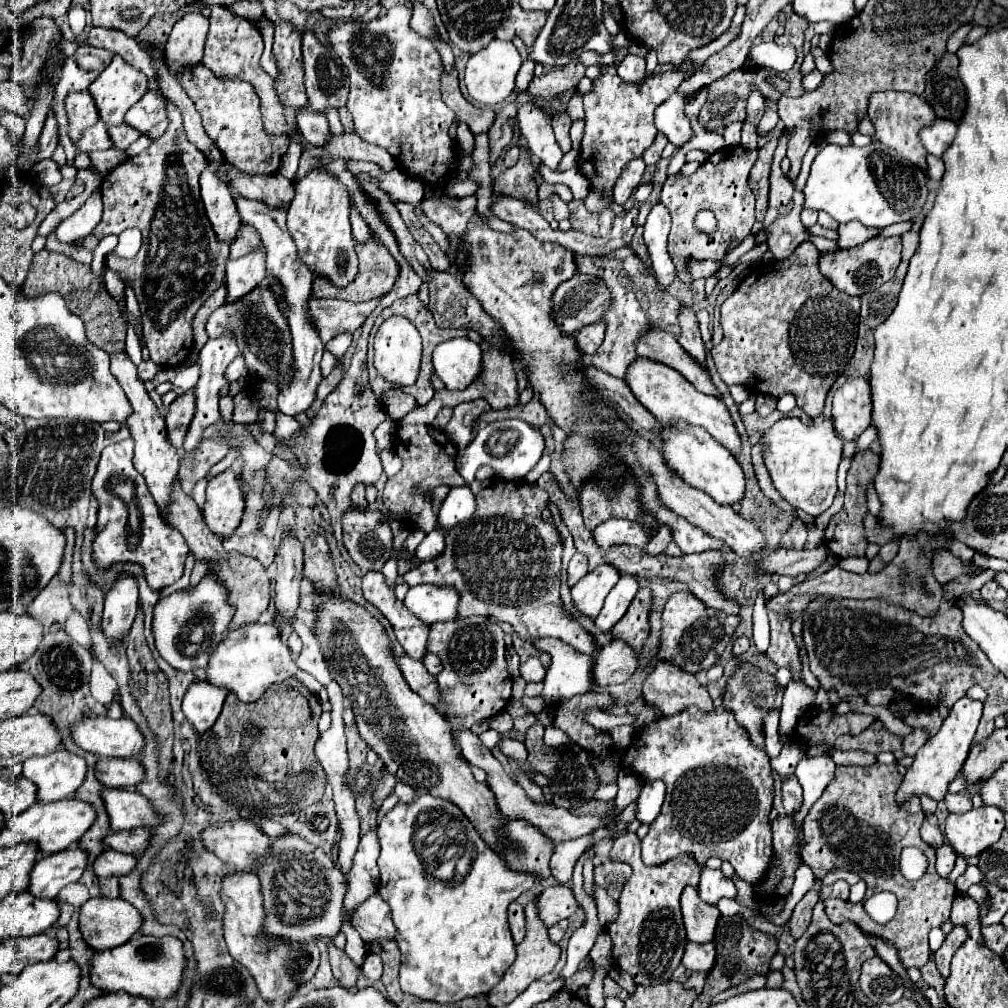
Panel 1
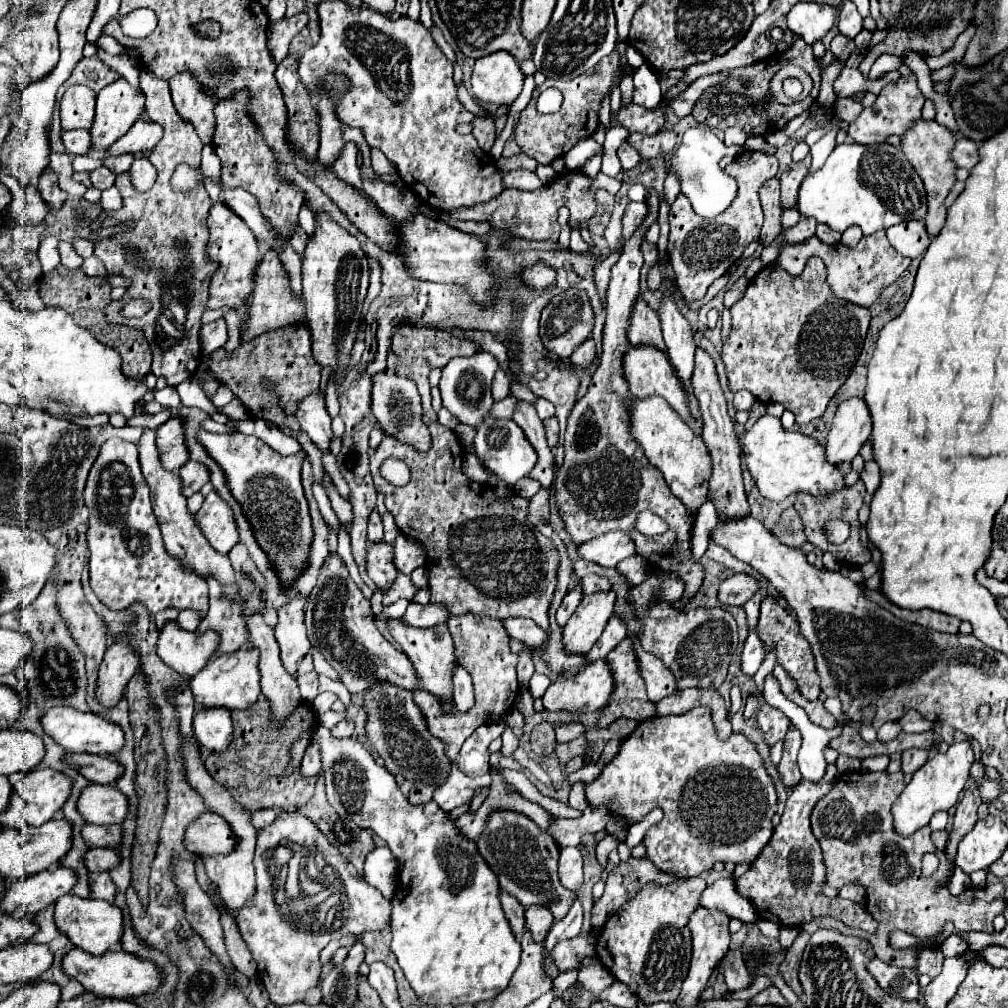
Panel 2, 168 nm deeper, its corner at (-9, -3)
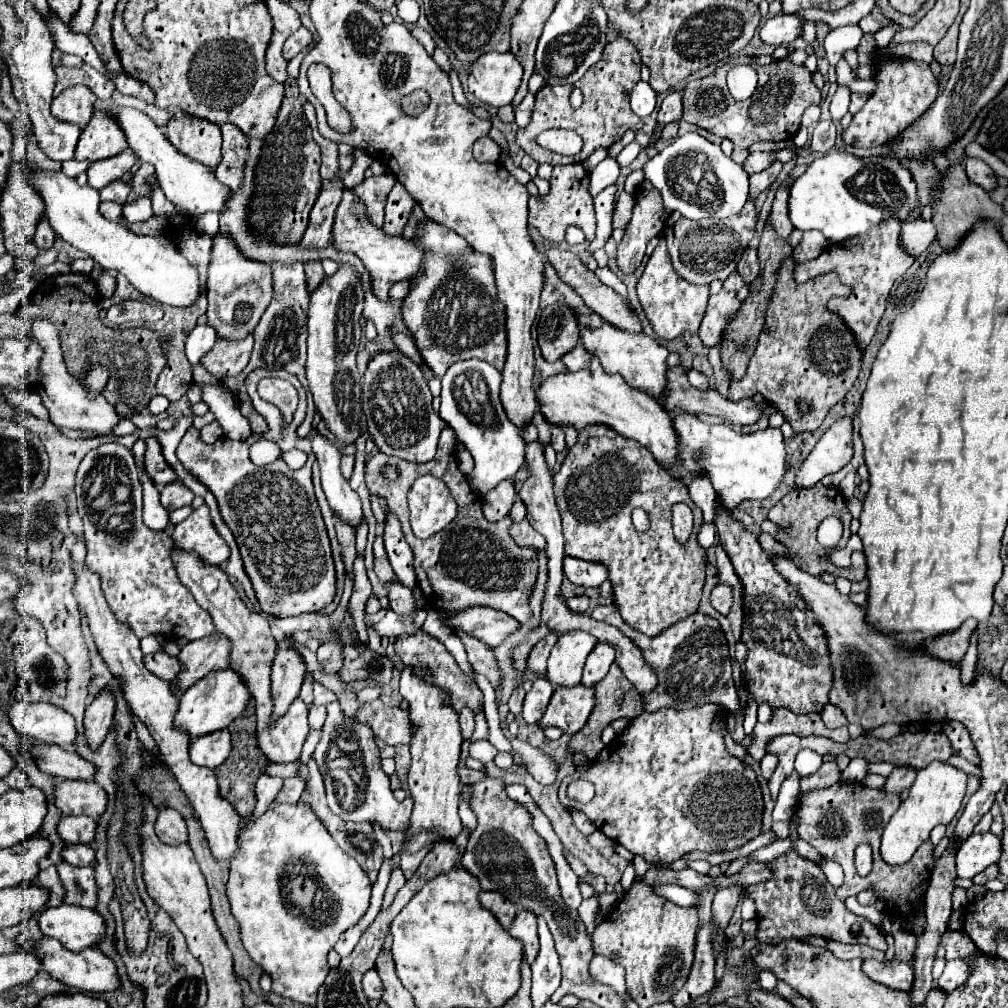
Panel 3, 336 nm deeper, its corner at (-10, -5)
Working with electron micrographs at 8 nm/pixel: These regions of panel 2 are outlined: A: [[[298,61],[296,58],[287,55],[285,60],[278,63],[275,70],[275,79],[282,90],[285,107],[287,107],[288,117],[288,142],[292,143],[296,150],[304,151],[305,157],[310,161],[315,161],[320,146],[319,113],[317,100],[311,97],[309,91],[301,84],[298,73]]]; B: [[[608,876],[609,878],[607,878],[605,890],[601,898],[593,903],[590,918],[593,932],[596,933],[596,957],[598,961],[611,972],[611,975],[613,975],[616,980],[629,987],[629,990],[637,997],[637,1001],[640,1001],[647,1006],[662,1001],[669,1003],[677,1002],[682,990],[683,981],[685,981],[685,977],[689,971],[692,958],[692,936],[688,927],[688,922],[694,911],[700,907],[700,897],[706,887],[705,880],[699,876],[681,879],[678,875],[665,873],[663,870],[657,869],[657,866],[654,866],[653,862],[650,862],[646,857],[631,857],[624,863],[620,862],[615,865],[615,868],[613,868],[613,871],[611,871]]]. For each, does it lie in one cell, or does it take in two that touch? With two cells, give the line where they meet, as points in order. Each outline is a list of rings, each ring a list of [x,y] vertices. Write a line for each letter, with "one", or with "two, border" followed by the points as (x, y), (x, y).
A: one
B: two, border (682, 880), (664, 885), (653, 882), (647, 883), (615, 911), (596, 933)

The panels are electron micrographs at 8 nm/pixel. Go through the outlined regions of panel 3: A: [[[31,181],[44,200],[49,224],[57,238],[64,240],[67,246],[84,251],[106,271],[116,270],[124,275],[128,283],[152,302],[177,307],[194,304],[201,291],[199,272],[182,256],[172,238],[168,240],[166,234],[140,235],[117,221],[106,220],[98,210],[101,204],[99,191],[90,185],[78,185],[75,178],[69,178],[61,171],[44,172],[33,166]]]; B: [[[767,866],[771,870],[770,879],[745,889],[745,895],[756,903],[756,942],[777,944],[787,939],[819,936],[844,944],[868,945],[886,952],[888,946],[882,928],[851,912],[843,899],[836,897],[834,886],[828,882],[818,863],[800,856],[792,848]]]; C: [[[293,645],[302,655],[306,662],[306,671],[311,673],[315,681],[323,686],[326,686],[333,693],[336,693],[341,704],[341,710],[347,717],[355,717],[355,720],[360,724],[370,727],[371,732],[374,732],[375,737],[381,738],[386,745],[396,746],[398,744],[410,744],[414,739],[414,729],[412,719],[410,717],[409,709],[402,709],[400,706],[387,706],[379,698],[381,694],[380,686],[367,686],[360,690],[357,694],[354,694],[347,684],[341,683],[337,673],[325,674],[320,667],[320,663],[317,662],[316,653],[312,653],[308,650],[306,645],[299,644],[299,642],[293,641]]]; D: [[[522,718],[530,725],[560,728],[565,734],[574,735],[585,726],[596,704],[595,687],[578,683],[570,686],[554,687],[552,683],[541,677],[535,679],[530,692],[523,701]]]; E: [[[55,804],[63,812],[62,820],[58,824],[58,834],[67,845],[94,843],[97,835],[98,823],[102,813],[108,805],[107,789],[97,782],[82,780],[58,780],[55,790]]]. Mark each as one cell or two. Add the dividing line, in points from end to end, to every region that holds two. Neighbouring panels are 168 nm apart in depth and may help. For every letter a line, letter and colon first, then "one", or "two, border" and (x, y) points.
A: one
B: one
C: two, border (356, 694), (356, 700), (360, 704), (377, 699)
D: two, border (554, 687), (546, 706), (538, 724)
E: two, border (63, 816), (83, 814), (90, 815), (96, 820)

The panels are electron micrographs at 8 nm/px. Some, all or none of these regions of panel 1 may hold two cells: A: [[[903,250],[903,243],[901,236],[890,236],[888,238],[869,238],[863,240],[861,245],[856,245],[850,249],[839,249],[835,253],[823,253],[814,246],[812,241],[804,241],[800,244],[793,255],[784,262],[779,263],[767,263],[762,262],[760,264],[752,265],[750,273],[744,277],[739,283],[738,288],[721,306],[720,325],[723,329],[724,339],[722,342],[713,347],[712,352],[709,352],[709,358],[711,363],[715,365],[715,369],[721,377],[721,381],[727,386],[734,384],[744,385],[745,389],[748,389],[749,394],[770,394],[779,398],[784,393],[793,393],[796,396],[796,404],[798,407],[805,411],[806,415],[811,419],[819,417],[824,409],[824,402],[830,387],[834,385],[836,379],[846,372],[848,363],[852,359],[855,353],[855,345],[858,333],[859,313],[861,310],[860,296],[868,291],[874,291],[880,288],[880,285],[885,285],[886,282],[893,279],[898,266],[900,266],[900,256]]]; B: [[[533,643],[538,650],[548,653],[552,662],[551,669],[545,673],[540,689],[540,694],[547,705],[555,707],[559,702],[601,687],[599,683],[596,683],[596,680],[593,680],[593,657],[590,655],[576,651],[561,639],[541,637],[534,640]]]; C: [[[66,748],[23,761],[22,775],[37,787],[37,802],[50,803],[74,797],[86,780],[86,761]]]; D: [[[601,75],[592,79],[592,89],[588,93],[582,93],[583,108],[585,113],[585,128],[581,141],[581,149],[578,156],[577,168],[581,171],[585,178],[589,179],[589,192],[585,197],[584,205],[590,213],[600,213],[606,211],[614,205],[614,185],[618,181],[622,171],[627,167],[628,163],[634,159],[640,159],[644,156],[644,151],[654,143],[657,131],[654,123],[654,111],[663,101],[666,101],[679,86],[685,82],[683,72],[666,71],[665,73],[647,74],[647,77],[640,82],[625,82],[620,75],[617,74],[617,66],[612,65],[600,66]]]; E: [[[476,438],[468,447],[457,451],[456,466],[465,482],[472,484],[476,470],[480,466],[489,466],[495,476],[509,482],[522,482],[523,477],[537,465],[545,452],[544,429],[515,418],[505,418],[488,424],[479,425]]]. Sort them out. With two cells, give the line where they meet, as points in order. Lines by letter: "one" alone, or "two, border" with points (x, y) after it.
A: two, border (821, 254), (818, 260), (820, 273), (840, 290), (859, 297)
B: one
C: one
D: one
E: one

